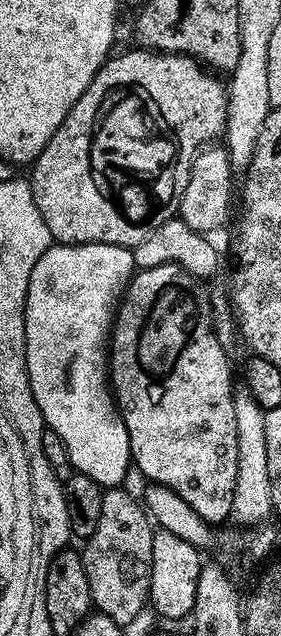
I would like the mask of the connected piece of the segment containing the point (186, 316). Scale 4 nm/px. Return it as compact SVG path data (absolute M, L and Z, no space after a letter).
M161 264L157 268L139 270L127 283L126 291L120 301L115 315L113 329L109 335L109 381L113 387L119 413L123 415L123 423L129 432L131 445L131 461L141 468L148 483L163 485L175 490L185 503L193 508L197 515L207 523L226 523L231 517L233 508L233 488L237 488L237 416L235 415L235 394L231 390L231 362L211 327L211 298L202 281L194 278L189 272L173 264Z

